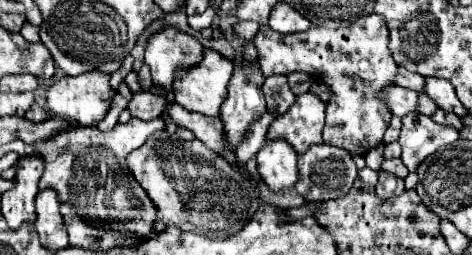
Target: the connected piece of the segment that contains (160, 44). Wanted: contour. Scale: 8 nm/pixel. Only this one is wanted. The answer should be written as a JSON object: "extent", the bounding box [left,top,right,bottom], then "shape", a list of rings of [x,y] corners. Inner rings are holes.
{"extent":[146,27,202,91],"shape":[[[174,27],[152,35],[146,45],[146,65],[152,71],[152,83],[166,91],[174,91],[178,71],[188,71],[200,61],[202,45]]]}

